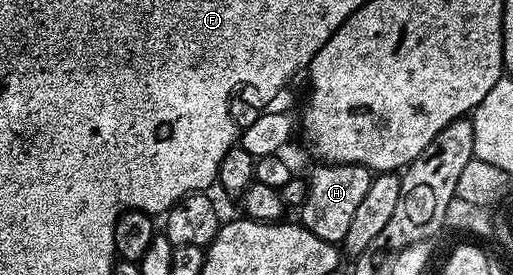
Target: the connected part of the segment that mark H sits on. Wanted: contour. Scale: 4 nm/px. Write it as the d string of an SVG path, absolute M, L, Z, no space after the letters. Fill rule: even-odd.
M319 164L312 174L307 178L307 199L303 206L298 207L298 221L306 230L313 232L313 236L321 236L321 240L342 244L345 240L345 232L349 232L349 224L353 224L353 216L365 192L369 192L373 174L365 166L341 166L338 164Z

